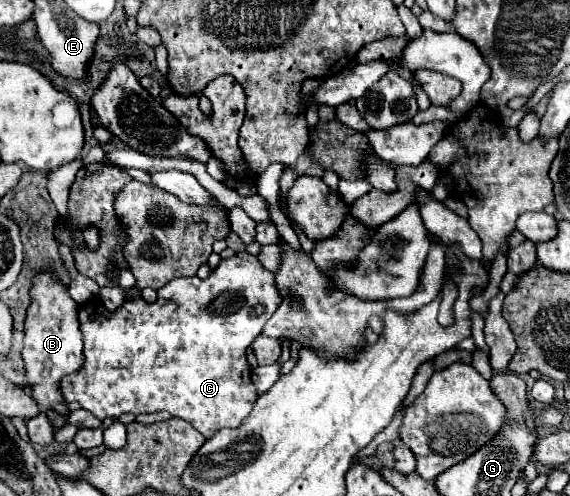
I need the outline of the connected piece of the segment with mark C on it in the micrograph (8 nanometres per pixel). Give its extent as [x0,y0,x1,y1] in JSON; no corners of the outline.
[62,251,278,439]

